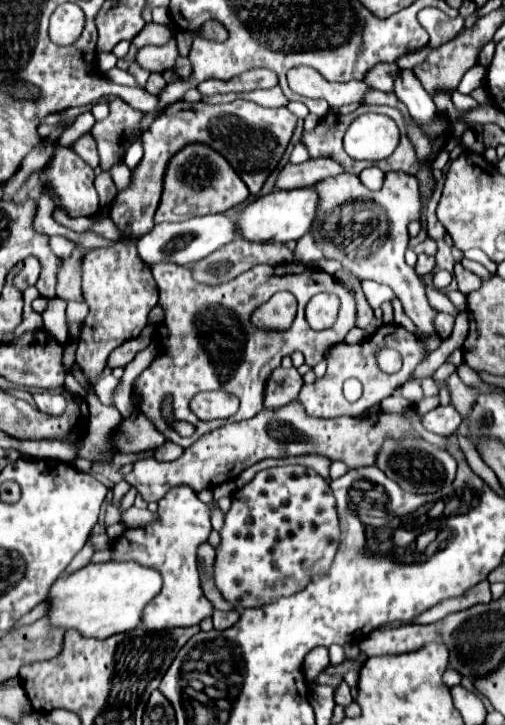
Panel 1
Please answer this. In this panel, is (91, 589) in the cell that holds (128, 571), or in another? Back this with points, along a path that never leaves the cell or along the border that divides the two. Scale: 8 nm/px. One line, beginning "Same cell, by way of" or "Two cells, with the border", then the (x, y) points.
Same cell, by way of (110, 584)

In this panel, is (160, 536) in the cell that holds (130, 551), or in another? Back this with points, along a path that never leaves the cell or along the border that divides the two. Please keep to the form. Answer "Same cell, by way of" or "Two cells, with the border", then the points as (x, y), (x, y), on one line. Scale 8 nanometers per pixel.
Same cell, by way of (147, 562), (164, 547)

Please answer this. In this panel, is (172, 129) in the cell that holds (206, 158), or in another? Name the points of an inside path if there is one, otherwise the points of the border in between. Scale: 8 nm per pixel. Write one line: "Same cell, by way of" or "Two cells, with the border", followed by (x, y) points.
Two cells, with the border (165, 175), (166, 169), (170, 161), (176, 156), (176, 153), (179, 153), (186, 145), (202, 144), (220, 153), (234, 168), (240, 179)

